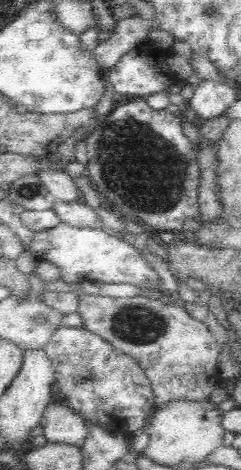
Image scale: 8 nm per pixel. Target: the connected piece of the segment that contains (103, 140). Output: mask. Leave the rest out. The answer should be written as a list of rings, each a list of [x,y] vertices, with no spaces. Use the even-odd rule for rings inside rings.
[[[134,98],[126,104],[100,118],[92,126],[86,142],[88,161],[88,180],[99,196],[107,198],[108,208],[143,220],[147,229],[172,231],[181,229],[187,218],[197,217],[199,208],[199,186],[201,174],[198,164],[198,152],[193,150],[189,138],[183,133],[185,119],[182,114],[173,115],[165,110],[153,110],[145,98]]]

